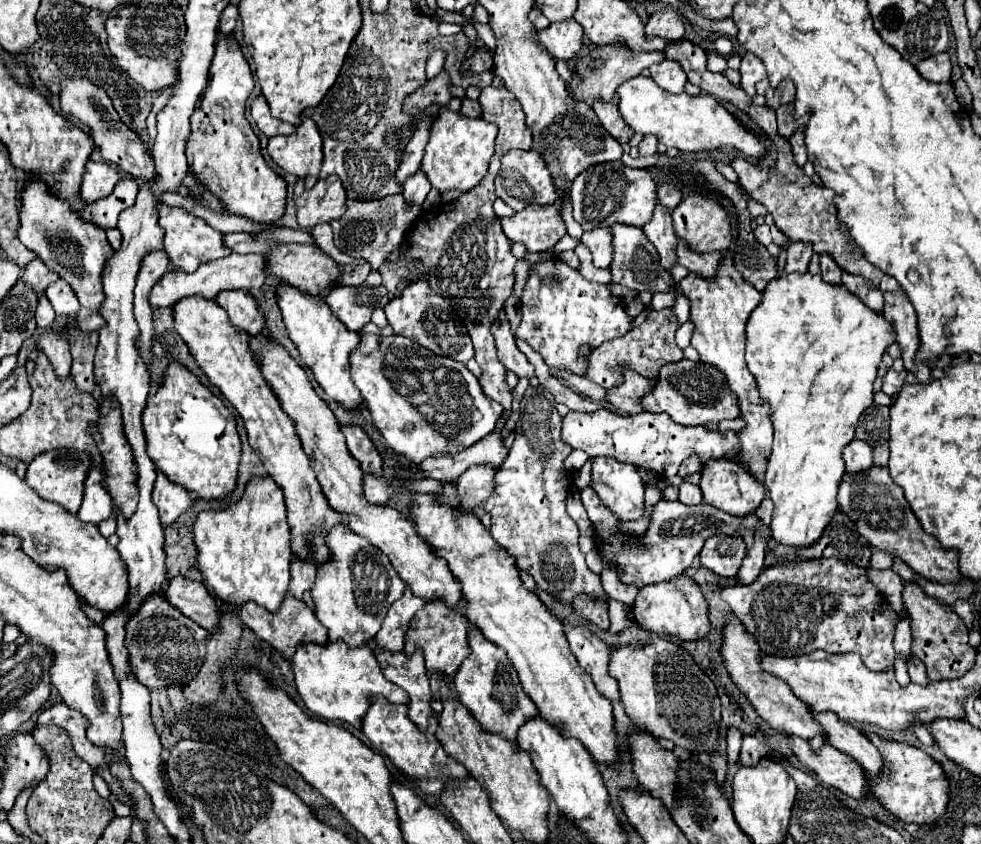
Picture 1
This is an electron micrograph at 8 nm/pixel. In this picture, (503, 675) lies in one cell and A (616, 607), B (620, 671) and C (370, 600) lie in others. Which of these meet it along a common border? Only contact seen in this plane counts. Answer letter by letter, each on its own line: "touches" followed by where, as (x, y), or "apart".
A: apart
B: apart
C: apart

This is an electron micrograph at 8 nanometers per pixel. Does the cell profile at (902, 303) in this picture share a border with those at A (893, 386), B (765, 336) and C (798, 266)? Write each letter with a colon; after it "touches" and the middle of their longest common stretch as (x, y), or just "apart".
A: touches (904, 365)
B: touches (891, 325)
C: apart

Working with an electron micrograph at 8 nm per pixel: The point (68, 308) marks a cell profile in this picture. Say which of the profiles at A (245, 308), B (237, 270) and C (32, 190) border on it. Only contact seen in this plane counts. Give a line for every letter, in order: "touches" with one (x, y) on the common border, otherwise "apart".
A: apart
B: apart
C: touches (72, 290)

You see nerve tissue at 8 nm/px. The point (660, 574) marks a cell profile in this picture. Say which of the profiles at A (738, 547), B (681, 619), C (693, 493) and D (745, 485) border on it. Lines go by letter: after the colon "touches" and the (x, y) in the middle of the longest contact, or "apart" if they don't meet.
A: touches (712, 536)
B: touches (661, 580)
C: touches (689, 504)
D: touches (726, 512)

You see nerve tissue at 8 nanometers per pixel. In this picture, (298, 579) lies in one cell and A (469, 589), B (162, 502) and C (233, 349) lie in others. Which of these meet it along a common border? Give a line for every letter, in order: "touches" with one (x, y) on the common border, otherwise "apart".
A: apart
B: apart
C: touches (306, 557)

